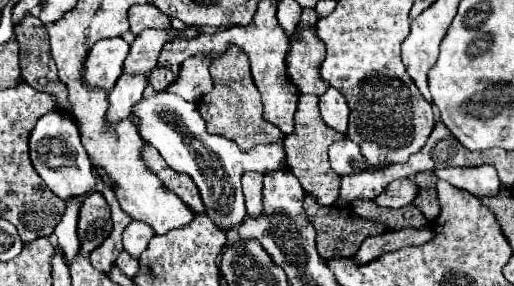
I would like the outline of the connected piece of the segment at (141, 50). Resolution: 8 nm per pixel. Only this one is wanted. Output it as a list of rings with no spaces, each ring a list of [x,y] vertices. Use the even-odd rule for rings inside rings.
[[[187,26],[187,28],[165,28],[165,30],[155,30],[147,28],[131,44],[131,52],[125,58],[123,72],[127,74],[151,74],[153,68],[157,68],[157,58],[163,46],[175,38],[195,38],[199,36],[199,28]]]

